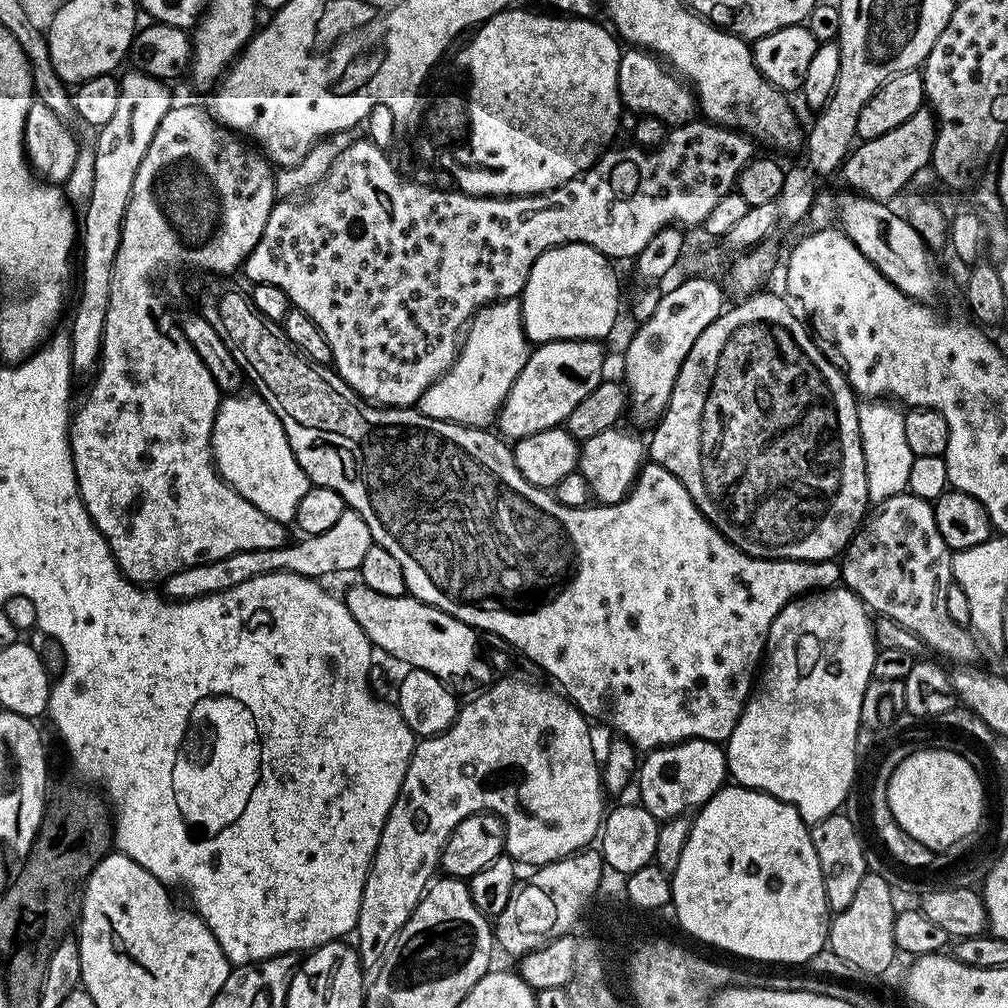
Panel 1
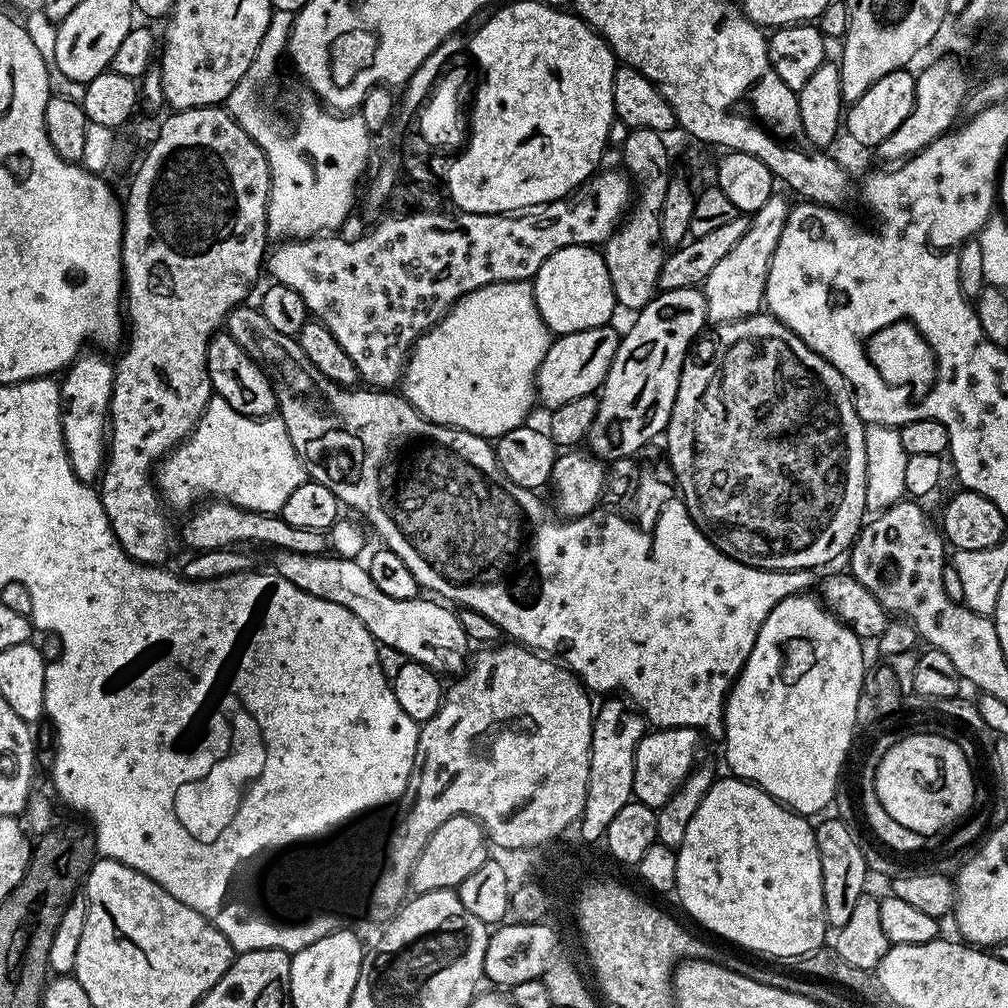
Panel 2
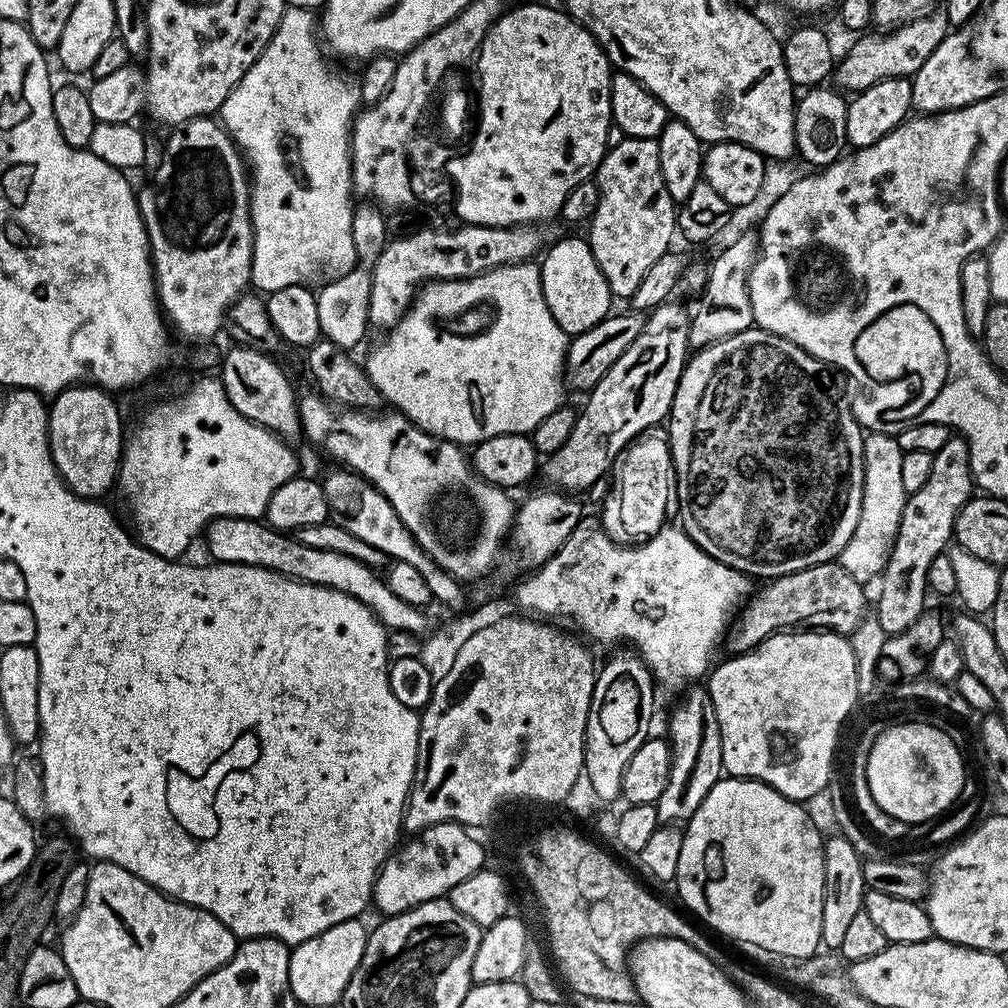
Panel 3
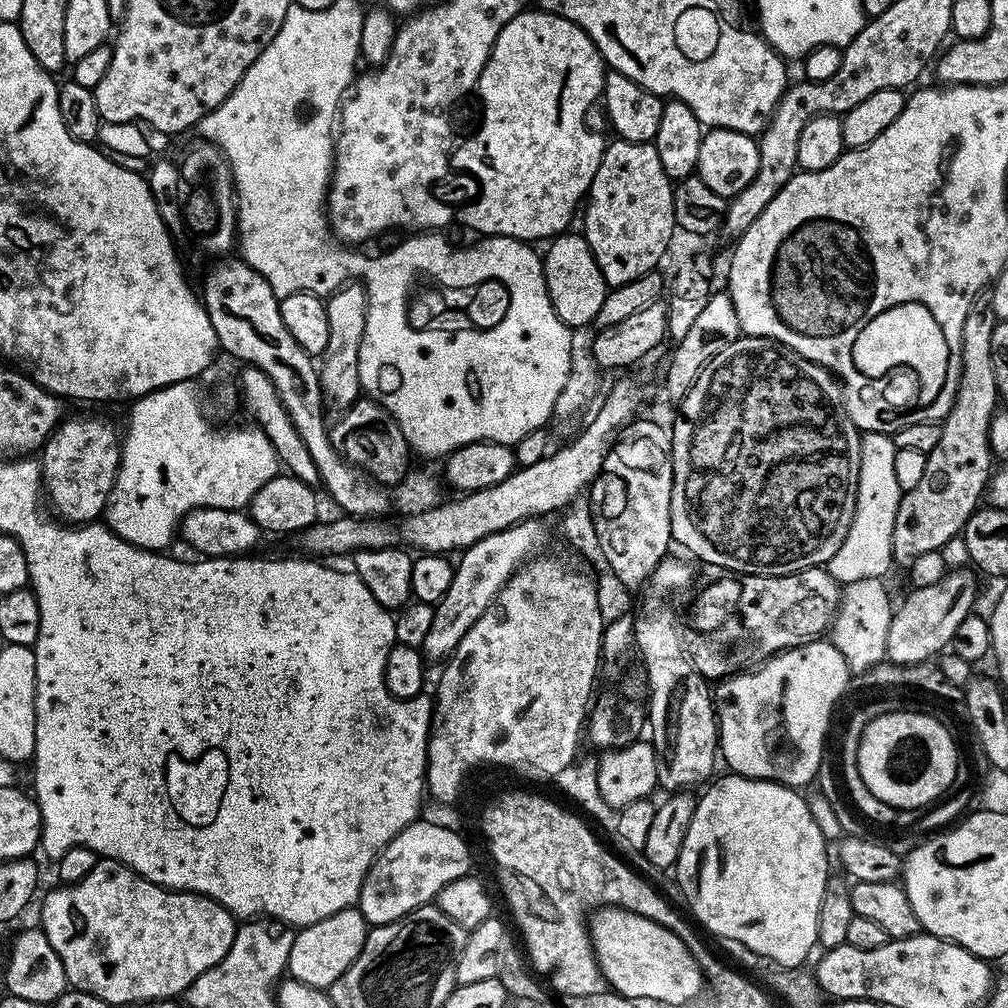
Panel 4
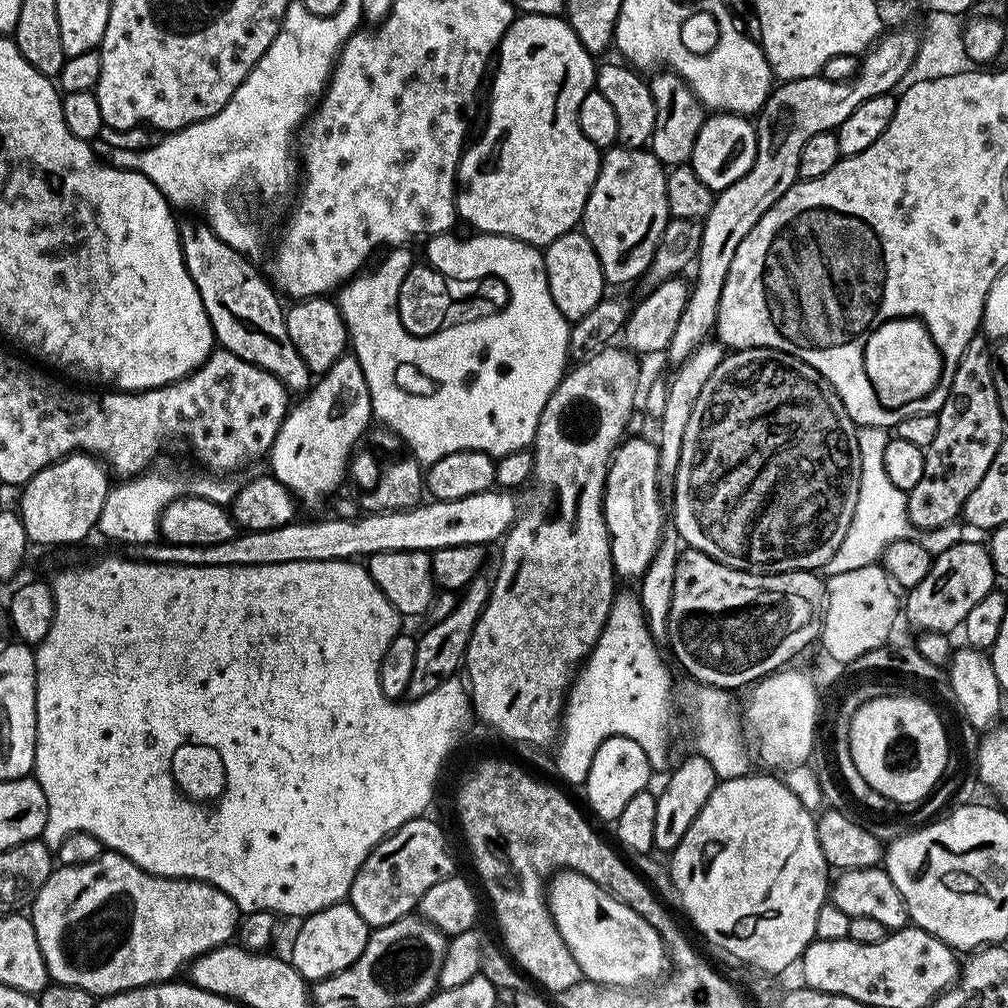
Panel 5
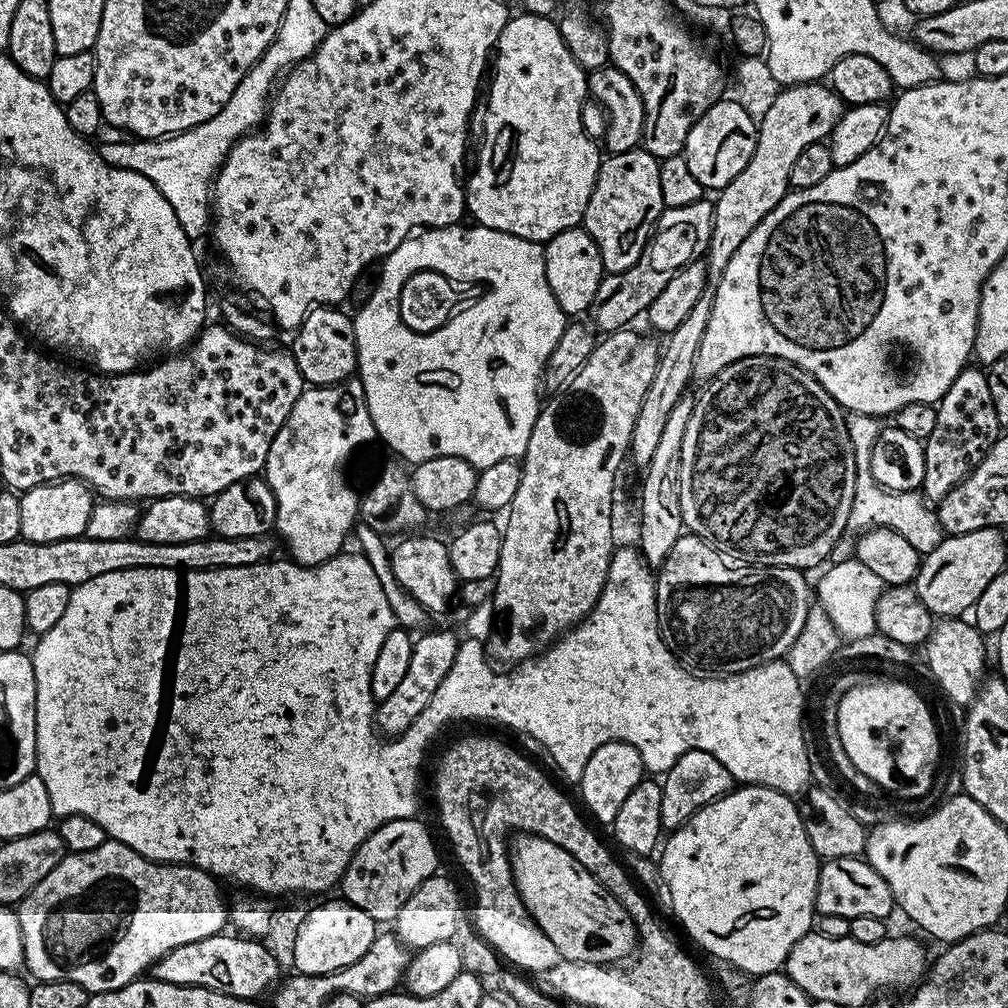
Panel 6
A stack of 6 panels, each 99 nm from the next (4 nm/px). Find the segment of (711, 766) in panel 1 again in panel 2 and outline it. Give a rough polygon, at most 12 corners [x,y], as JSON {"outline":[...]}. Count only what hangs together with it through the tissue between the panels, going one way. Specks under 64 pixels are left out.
{"outline":[[695,728],[649,731],[633,797],[660,809],[698,763]]}

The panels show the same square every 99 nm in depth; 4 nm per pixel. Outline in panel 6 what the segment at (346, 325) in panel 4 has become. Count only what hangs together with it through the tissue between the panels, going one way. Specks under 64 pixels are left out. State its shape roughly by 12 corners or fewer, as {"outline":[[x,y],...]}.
{"outline":[[359,378],[305,387],[263,477],[295,563],[341,555],[348,463],[377,443]]}

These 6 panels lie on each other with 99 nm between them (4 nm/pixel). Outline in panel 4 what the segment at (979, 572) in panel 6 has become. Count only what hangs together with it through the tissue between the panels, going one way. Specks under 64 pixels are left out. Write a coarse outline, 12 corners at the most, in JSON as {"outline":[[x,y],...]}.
{"outline":[[953,569],[893,611],[885,657],[917,664],[973,613],[975,573]]}

